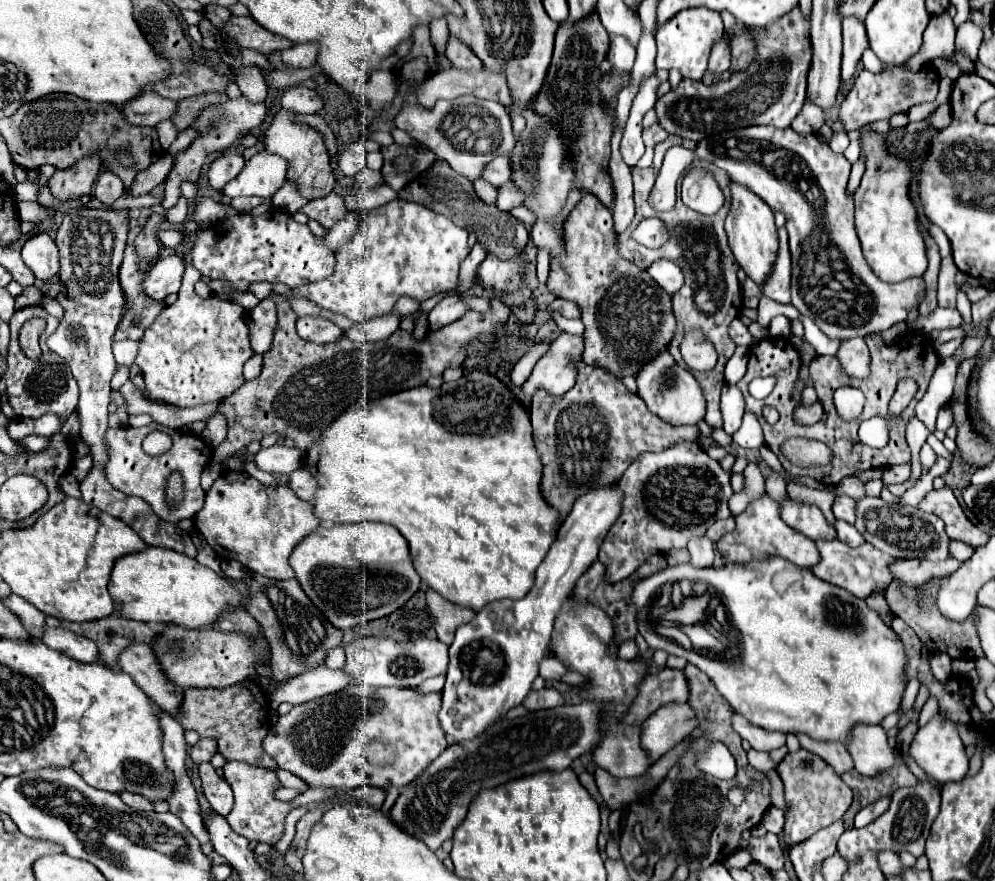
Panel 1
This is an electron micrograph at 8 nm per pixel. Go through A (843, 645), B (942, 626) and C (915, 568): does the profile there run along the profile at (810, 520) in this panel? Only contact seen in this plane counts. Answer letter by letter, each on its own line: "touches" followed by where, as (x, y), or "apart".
A: apart
B: apart
C: apart

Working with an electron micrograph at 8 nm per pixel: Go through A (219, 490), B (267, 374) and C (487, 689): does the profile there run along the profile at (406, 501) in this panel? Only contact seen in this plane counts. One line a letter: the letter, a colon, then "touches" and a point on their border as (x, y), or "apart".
A: touches (315, 515)
B: touches (362, 402)
C: touches (532, 581)

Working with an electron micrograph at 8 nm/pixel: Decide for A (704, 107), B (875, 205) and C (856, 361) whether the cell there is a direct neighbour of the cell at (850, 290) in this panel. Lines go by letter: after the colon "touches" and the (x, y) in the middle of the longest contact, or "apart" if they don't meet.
A: touches (744, 126)
B: touches (865, 256)
C: touches (852, 337)

